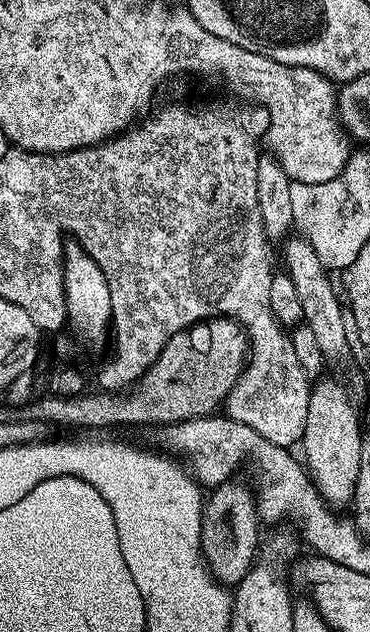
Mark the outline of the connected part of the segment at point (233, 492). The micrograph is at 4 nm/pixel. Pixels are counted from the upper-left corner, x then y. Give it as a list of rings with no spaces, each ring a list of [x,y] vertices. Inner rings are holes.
[[[228,481],[214,488],[206,496],[203,504],[203,525],[201,527],[201,549],[203,560],[211,576],[224,587],[231,589],[249,573],[257,559],[261,547],[259,539],[259,506],[255,503],[255,493],[250,486]]]

